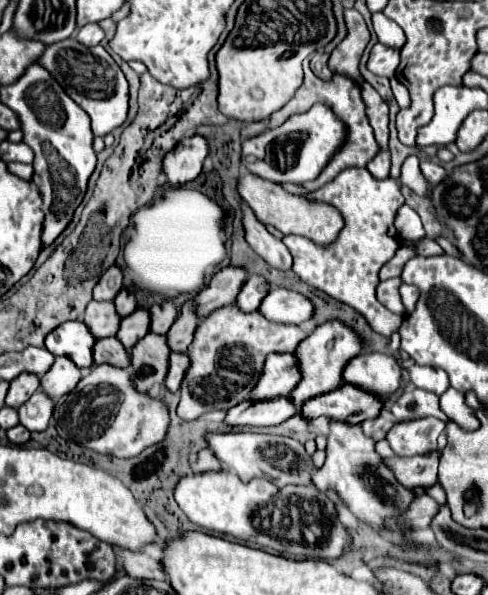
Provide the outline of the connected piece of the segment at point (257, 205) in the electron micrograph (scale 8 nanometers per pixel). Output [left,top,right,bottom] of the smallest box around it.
[236,174,344,244]

